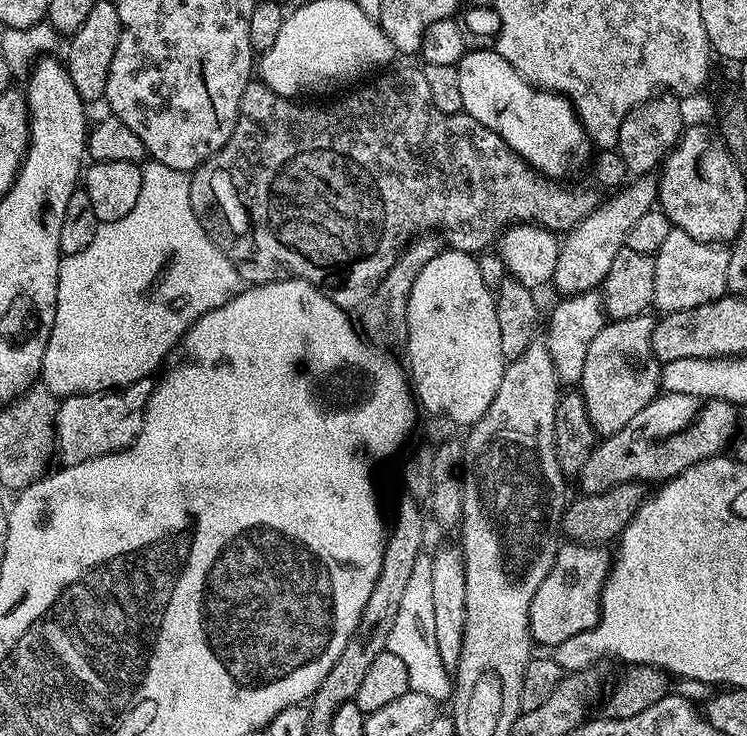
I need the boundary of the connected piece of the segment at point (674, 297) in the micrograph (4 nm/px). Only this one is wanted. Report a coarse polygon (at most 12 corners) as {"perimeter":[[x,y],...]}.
{"perimeter":[[672,227],[654,257],[661,313],[728,292],[730,251]]}

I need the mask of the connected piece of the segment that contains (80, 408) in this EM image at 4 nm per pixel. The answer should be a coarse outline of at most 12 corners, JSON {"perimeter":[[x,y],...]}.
{"perimeter":[[153,381],[63,397],[59,463],[129,448]]}

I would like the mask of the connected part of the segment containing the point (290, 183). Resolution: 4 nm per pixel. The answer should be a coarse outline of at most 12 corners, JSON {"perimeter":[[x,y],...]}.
{"perimeter":[[419,67],[325,108],[246,86],[190,176],[253,285],[356,310],[417,234],[566,234],[540,175]]}

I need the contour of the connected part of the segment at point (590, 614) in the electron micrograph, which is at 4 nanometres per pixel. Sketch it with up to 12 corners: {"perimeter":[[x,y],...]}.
{"perimeter":[[571,542],[530,602],[555,650],[600,620],[603,547]]}

